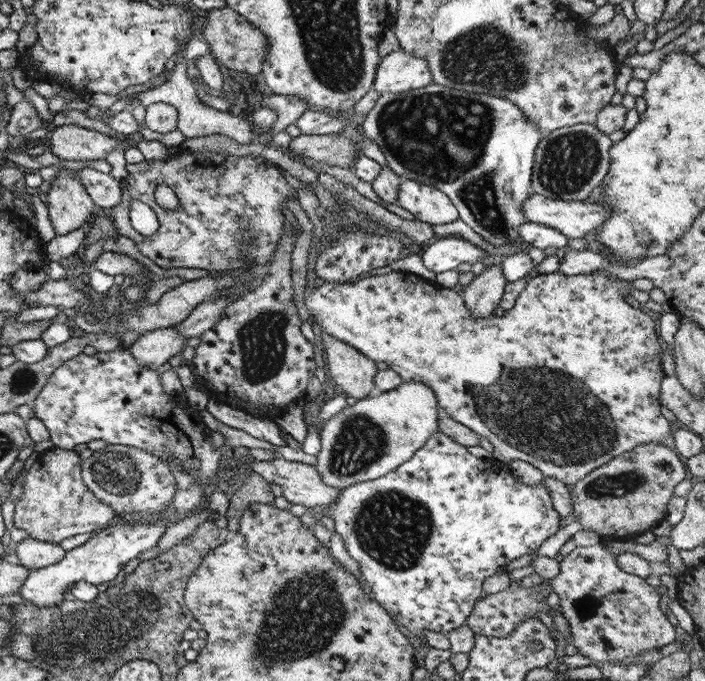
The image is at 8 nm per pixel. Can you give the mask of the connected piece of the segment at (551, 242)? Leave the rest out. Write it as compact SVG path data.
M524 222L518 231L520 231L520 237L524 239L524 242L549 253L562 252L568 244L569 238L564 233L544 224Z

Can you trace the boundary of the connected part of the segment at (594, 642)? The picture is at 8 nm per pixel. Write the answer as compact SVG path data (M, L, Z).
M603 543L586 547L578 545L560 562L560 573L547 581L552 585L551 594L559 606L557 610L568 620L572 632L568 644L579 650L578 660L596 663L623 660L642 651L661 650L677 640L675 623L660 608L658 588L648 584L644 578L623 572L615 558L616 555L611 554Z

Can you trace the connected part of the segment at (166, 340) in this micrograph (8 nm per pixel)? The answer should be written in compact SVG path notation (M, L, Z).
M168 327L141 334L128 349L140 366L158 369L169 358L180 354L186 344L187 338L176 328Z

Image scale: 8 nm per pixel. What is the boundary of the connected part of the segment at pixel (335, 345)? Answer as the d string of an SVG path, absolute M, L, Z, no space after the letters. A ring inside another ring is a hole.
M322 331L321 337L328 357L328 370L337 386L358 400L375 393L376 362L326 332Z

